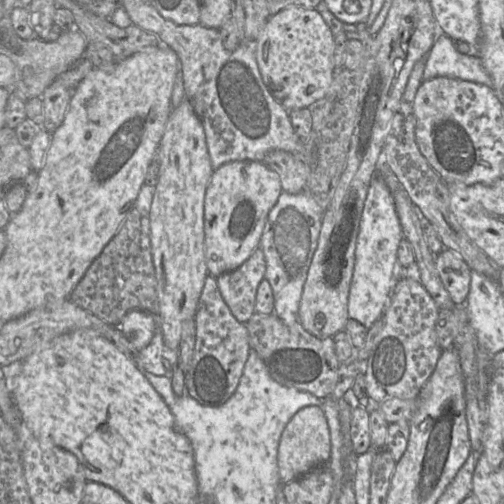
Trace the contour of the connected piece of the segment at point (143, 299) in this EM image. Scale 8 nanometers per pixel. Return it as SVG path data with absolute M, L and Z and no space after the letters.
M132 208L117 233L91 263L69 295L69 299L78 307L110 325L119 326L122 318L131 310L146 311L153 317L158 317L159 301L148 217Z

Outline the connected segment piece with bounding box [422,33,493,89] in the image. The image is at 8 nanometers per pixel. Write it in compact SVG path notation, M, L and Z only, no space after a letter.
M440 33L426 57L422 80L435 77L449 77L478 84L493 89L493 81L478 55L461 54L447 35Z

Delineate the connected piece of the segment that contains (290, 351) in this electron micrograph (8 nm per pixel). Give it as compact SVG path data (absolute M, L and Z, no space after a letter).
M255 312L245 326L250 348L257 352L276 382L309 392L319 399L331 396L341 365L335 353L333 338L320 339L307 332L299 321L286 324L274 313L264 315Z

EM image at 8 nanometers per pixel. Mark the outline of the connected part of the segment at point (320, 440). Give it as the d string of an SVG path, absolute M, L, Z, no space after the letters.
M319 406L300 409L284 428L278 447L278 469L281 483L287 484L330 459L331 442L327 420Z

